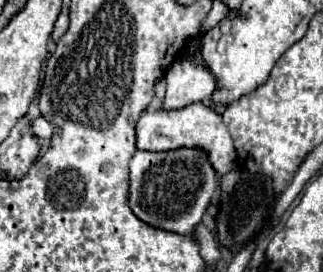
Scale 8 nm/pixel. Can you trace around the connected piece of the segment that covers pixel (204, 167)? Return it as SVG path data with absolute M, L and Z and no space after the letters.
M177 148L169 152L137 150L129 162L129 208L153 228L169 230L181 236L193 234L201 224L215 192L219 178L203 148Z

